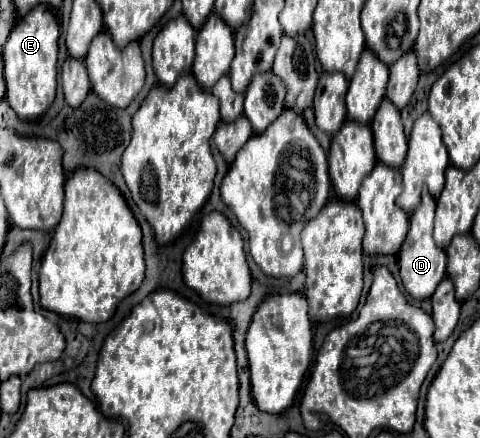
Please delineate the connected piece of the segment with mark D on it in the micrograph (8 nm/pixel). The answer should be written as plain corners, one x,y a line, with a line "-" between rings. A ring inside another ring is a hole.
424,189
422,203
414,213
410,215
410,229
404,239
404,245
398,253
398,267
400,267
400,279
404,289
414,299
428,299
436,291
436,285
446,275
446,253
434,243
432,239
432,227
434,227
434,213
436,213
436,199

